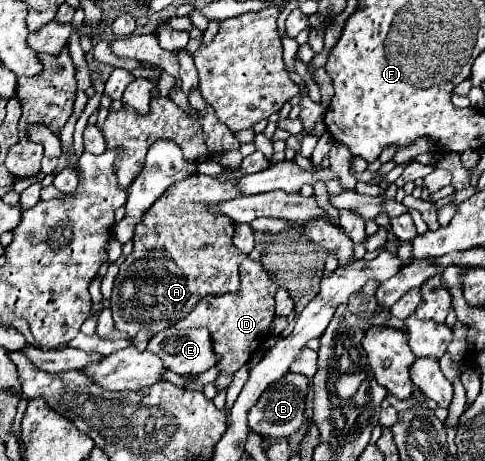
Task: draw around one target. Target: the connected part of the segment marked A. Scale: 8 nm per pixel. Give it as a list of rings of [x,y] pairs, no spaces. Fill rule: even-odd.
[[[195,174],[181,182],[175,182],[145,214],[143,222],[137,224],[133,236],[133,252],[119,266],[119,274],[115,278],[115,286],[111,292],[111,310],[115,328],[125,332],[127,336],[135,336],[137,332],[161,332],[165,328],[175,326],[183,320],[205,296],[223,296],[227,292],[239,290],[239,266],[247,258],[247,254],[239,252],[233,246],[235,224],[227,220],[223,214],[211,214],[209,204],[223,204],[225,200],[241,196],[235,180],[219,180],[207,174]]]

